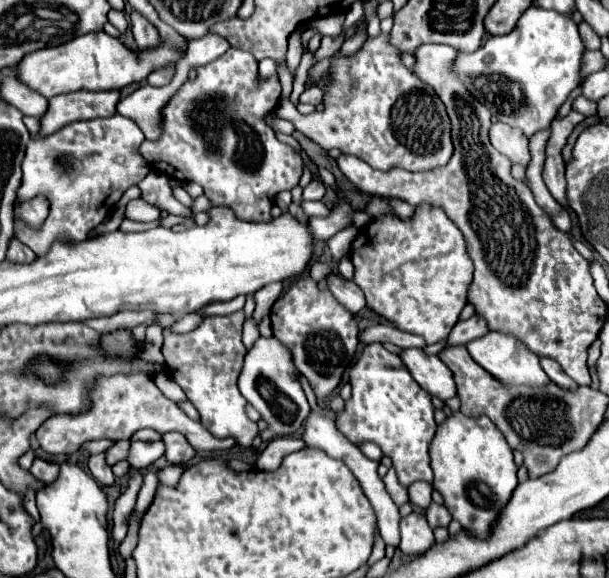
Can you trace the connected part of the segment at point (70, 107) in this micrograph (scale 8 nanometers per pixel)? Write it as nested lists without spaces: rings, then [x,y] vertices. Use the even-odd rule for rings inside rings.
[[[71,92],[59,94],[49,100],[49,110],[41,118],[41,134],[47,136],[57,132],[59,128],[77,122],[77,120],[93,120],[107,118],[117,114],[117,102],[121,92]]]

